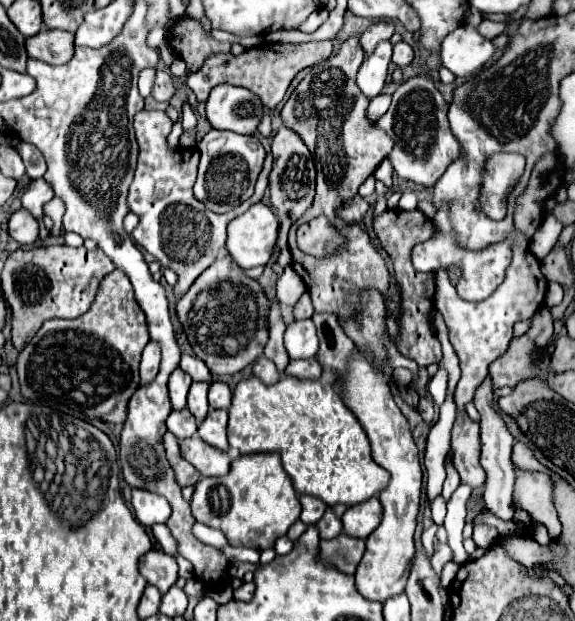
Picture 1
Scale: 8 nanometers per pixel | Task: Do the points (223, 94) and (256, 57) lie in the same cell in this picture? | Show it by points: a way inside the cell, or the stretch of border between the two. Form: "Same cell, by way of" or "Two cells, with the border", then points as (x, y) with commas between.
Two cells, with the border (206, 102), (210, 91), (216, 85), (230, 84), (246, 87), (246, 89), (253, 91), (260, 97), (266, 109)

